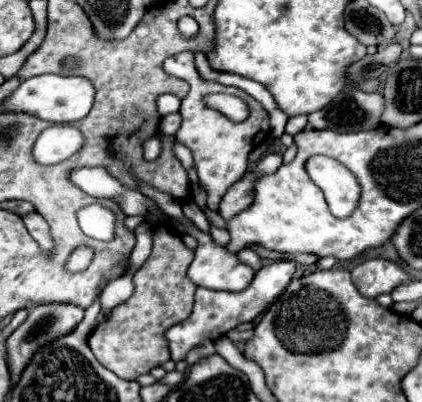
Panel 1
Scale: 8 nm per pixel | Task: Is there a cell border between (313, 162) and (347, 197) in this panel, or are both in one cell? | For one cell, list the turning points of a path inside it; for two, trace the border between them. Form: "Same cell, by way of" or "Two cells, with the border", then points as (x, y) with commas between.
Same cell, by way of (318, 175), (349, 195)

